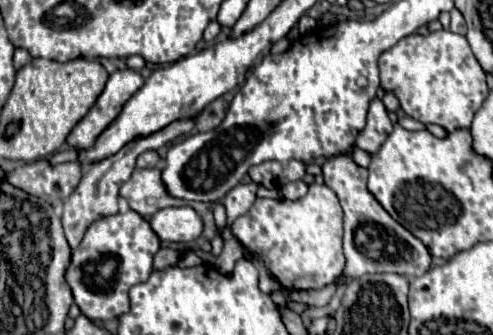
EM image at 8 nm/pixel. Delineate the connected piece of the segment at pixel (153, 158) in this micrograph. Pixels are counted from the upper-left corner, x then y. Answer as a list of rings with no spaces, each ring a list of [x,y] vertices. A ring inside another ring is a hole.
[[[144,152],[144,154],[138,156],[136,166],[138,168],[156,168],[158,162],[160,162],[160,156],[156,152]]]

